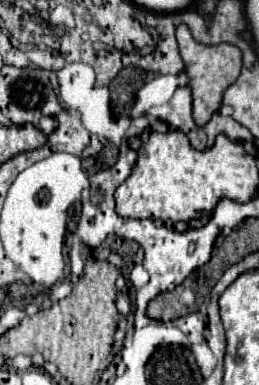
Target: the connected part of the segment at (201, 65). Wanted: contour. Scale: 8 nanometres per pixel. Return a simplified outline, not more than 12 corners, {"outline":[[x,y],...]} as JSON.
{"outline":[[177,42],[193,92],[193,120],[205,126],[241,72],[241,52]]}

